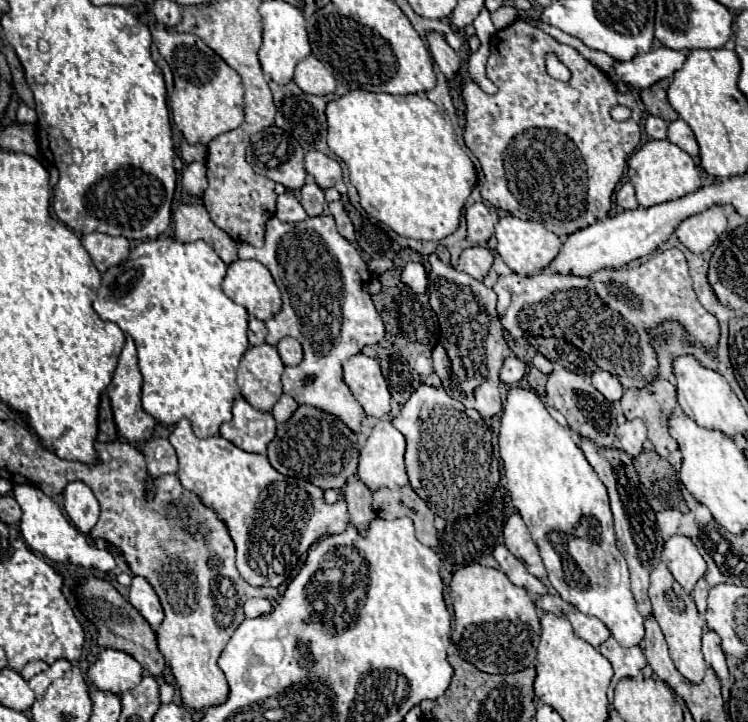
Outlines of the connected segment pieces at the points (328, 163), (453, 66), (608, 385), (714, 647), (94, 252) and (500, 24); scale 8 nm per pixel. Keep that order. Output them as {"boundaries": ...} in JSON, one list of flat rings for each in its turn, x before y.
{"boundaries":[[[310,151,306,153,306,173,312,175,312,179,316,181,316,185,320,189,328,189,334,187,336,181,342,179,342,167,336,159,330,159,328,155,320,153,320,151]],[[432,33,432,37,428,37,428,43,430,43,430,53,432,53,436,65,440,67,444,77,448,81,452,81,460,69,460,57,448,47,444,37,440,37,438,33]],[[594,371,592,373,592,385,608,399,608,401,620,401,622,393,624,393,624,387,620,385,620,381,610,375,608,371]],[[710,629,704,631,702,637,702,653,706,663,714,669,714,673,718,675,720,681,728,679,728,667,726,667,726,655,720,647,720,637,716,637,716,633,712,633]],[[88,233,82,237,84,249,90,253,96,269,104,273,106,269,118,265,128,257,130,243,126,237,112,237,104,233]],[[496,11,496,15,492,15,492,23,496,29,508,27,510,23,514,23,514,19,516,19,516,13,498,13]]]}

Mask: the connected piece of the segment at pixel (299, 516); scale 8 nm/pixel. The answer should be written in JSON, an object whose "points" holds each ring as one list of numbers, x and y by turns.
{"points":[[182,419,172,435,168,437,172,447,178,453,180,471,178,477,182,485,194,493,206,507,214,509,218,519,226,525,234,545,236,545,236,569,244,577,246,583,252,587,282,587,286,581,290,581,292,573,298,567,298,561,308,553,310,545,314,545,318,539,326,535,342,533,348,527,348,515,346,515,346,501,340,499,334,505,328,505,324,501,324,491,310,481,302,479,290,479,286,475,280,475,268,461,266,455,246,453,226,441,224,437,208,437,198,439,190,427,188,419]]}

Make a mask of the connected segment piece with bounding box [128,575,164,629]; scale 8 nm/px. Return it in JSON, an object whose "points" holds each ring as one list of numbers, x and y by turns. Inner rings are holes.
{"points":[[134,577,132,585,130,585,130,595,128,601,134,605,136,611,140,611,140,615,146,619,146,623,156,629,162,619,164,619,164,611,160,605,160,599,156,595,156,591,152,589,152,585,144,579,144,577]]}

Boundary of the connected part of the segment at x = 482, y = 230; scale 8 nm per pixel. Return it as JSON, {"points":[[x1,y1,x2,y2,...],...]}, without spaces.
{"points":[[474,203,466,209,466,239,484,245,494,233,494,217,484,203]]}

